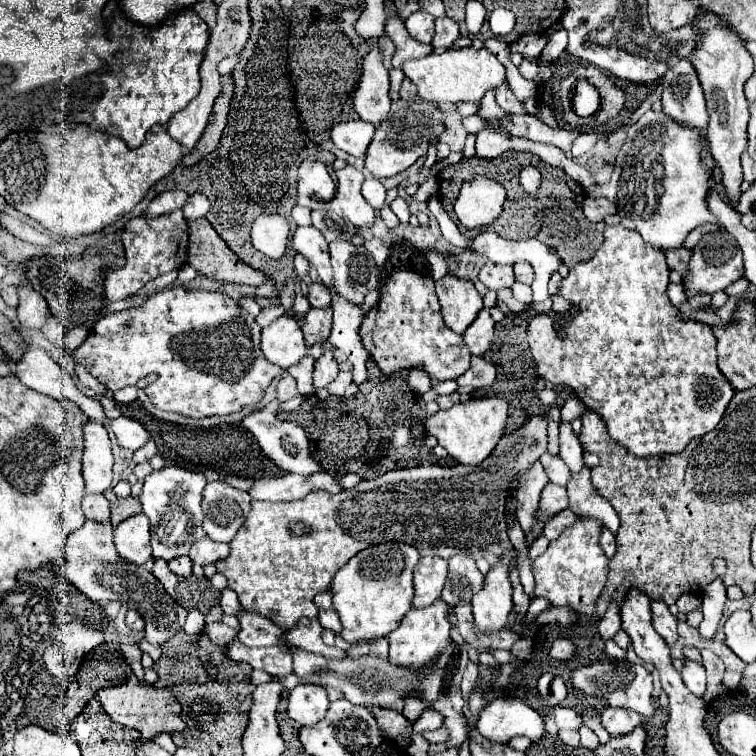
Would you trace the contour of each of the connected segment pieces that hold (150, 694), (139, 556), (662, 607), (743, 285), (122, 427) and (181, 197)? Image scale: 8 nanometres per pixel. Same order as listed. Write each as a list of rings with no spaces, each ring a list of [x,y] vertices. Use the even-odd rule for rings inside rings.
[[[130,676],[120,686],[110,686],[110,688],[98,690],[98,698],[100,698],[106,714],[114,722],[118,722],[122,726],[128,726],[128,728],[136,728],[142,734],[142,738],[152,738],[152,736],[158,736],[162,732],[170,734],[170,732],[184,732],[186,730],[186,724],[180,718],[180,704],[174,698],[174,694],[168,688],[148,686],[146,682],[138,680],[136,676]],[[158,690],[166,690],[168,692],[168,702],[162,702],[162,706],[158,702],[158,696],[160,696]],[[158,708],[162,708],[162,710],[158,710]]]
[[[136,514],[120,522],[114,528],[114,546],[124,560],[132,564],[144,564],[152,554],[148,516]]]
[[[650,600],[650,608],[652,608],[652,626],[658,630],[658,634],[668,642],[676,642],[678,640],[678,632],[676,632],[676,618],[670,614],[668,606],[660,600]]]
[[[742,277],[738,281],[729,285],[726,288],[725,292],[729,296],[742,297],[746,293],[749,285],[750,285],[750,282],[748,282],[748,280],[746,280],[746,278]]]
[[[120,416],[112,422],[112,432],[116,434],[118,438],[118,444],[122,448],[128,448],[128,450],[138,450],[142,448],[146,442],[148,442],[148,432],[144,430],[144,426],[132,418],[126,418],[126,416]]]
[[[182,190],[162,192],[162,194],[158,194],[158,196],[150,202],[150,206],[148,206],[148,210],[146,210],[144,214],[146,214],[146,216],[152,216],[152,218],[158,216],[158,214],[168,214],[168,212],[172,212],[172,210],[176,210],[176,208],[182,208],[186,200],[188,200],[188,194],[182,192]]]

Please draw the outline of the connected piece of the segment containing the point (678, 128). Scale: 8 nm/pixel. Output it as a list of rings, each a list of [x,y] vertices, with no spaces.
[[[648,110],[628,132],[626,142],[616,158],[614,174],[606,186],[600,188],[598,194],[606,196],[618,206],[620,216],[628,216],[634,224],[644,242],[652,244],[656,250],[670,250],[680,248],[684,238],[700,224],[716,222],[712,218],[712,212],[706,206],[706,194],[708,194],[708,180],[710,170],[706,168],[706,162],[702,160],[702,134],[698,128],[690,128],[686,124],[680,124],[672,118],[666,118],[664,112]]]

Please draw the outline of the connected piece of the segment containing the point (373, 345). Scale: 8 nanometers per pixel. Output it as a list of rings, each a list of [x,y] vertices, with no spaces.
[[[396,270],[378,292],[378,304],[362,320],[360,342],[368,354],[372,354],[382,374],[392,376],[394,372],[418,366],[424,368],[430,378],[444,382],[456,380],[468,370],[470,350],[462,336],[444,324],[438,296],[434,292],[434,280],[430,276],[420,276],[412,270]]]

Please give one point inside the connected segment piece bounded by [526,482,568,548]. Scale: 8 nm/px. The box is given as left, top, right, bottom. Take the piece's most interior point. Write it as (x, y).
(553, 500)

